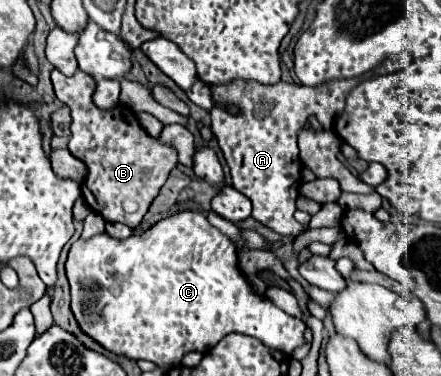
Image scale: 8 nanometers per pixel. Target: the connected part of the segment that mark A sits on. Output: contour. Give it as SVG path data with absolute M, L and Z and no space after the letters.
M363 74L357 78L347 78L347 80L331 80L327 84L321 86L297 86L297 84L287 84L287 82L277 82L277 84L259 84L255 80L233 80L229 84L219 84L213 86L213 96L219 104L237 104L241 108L239 116L231 116L229 112L225 112L221 106L213 108L211 112L211 130L217 138L219 148L223 150L225 162L231 170L231 182L233 188L239 190L241 194L245 194L251 204L253 204L253 218L261 224L265 224L267 228L275 230L281 236L293 236L297 238L299 234L305 232L305 226L299 224L293 218L295 212L295 200L299 196L299 188L301 188L301 168L303 164L299 158L299 149L297 145L297 132L303 128L305 120L309 116L314 115L321 123L325 130L331 130L333 120L343 112L345 108L345 98L351 92L351 88L355 88L359 82L367 80L371 74Z

